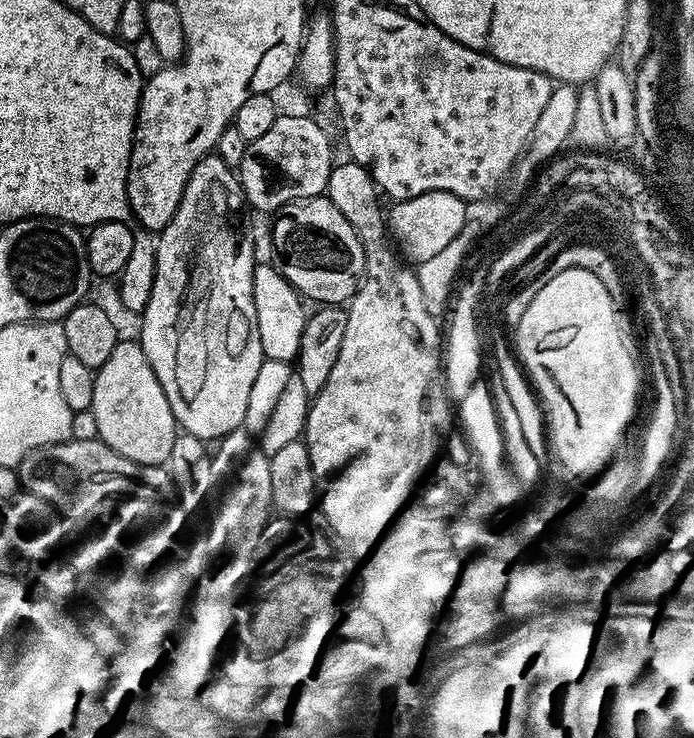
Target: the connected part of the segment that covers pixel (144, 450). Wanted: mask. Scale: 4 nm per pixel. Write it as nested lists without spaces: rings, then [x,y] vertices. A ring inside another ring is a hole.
[[[117,339],[110,358],[101,368],[95,369],[94,402],[91,412],[97,422],[98,439],[110,450],[118,450],[122,458],[146,466],[167,465],[171,458],[178,425],[166,402],[166,394],[135,339]]]

